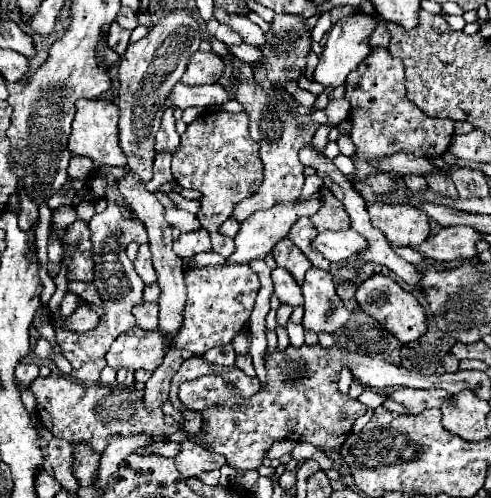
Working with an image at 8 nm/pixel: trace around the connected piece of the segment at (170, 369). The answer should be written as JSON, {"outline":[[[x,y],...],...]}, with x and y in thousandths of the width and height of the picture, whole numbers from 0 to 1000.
{"outline":[[[352,697],[352,705],[344,705],[336,725],[312,745],[312,757],[295,773],[295,793],[291,797],[295,797],[299,821],[324,821],[340,805],[348,757],[369,737],[369,729],[373,729],[369,705]]]}

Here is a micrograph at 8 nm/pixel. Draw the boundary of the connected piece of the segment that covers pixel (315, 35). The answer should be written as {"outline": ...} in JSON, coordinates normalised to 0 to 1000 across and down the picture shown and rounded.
{"outline":[[[660,24],[656,32],[650,34],[646,46],[635,62],[635,76],[650,86],[658,72],[672,62],[676,54],[672,24]]]}

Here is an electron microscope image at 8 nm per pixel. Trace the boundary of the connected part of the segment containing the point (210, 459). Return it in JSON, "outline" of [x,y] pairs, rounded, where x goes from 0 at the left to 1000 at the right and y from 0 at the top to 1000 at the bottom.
{"outline":[[[369,886],[369,906],[356,918],[356,930],[365,950],[381,962],[381,958],[401,958],[409,946],[450,942],[458,934],[458,918],[389,886]]]}

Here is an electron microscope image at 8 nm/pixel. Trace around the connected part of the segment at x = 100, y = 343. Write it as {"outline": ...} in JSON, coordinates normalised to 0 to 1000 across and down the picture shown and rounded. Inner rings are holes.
{"outline":[[[226,408],[210,428],[189,432],[189,440],[181,444],[185,484],[189,484],[189,524],[193,524],[193,564],[189,564],[189,572],[202,580],[202,592],[210,600],[214,633],[202,641],[202,653],[193,661],[185,661],[185,665],[177,665],[169,673],[145,669],[136,661],[112,665],[112,685],[116,685],[128,717],[149,737],[145,757],[165,765],[165,769],[198,769],[202,765],[202,749],[218,733],[214,729],[214,709],[222,705],[226,689],[246,669],[263,665],[275,653],[275,637],[271,637],[267,620],[279,608],[291,604],[295,568],[287,568],[287,556],[279,552],[271,528],[255,512],[255,500],[267,486],[277,486],[285,492],[299,490],[303,486],[301,472],[291,448],[271,428],[267,428],[267,436],[255,436],[251,420],[267,424],[267,416],[251,416],[242,408]]]}

